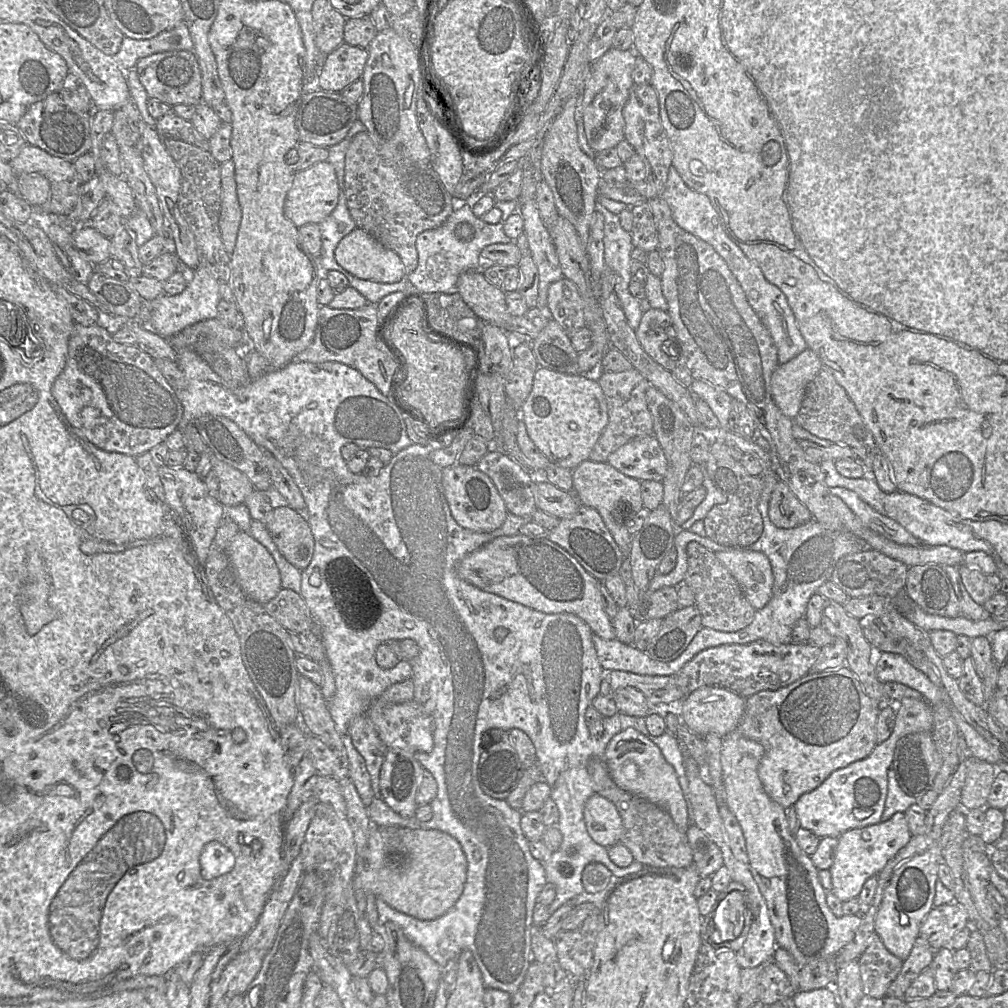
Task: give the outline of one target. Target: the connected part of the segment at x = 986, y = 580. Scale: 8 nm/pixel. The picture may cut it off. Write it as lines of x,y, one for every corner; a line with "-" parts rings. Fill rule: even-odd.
964,564
958,567
965,589
971,598
981,606
993,595
1000,592
1003,577
1000,577
997,573
985,574

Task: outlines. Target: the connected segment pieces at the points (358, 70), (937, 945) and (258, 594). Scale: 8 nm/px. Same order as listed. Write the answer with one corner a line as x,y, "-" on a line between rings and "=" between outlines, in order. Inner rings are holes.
342,43
324,58
318,86
328,92
341,92
362,79
368,59
367,48
=
955,901
933,906
921,923
918,937
924,939
933,951
949,948
949,941
968,923
966,910
=
239,531
227,546
227,556
236,582
252,601
266,605
281,590
279,570
268,550
249,533

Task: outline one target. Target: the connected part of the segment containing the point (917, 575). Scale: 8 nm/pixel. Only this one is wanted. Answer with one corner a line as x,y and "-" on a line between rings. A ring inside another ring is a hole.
942,565
909,567
904,591
925,612
945,617
960,615
959,600

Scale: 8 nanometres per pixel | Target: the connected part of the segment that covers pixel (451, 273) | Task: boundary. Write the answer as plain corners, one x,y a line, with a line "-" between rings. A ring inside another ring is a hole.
473,199
456,202
456,209
441,226
423,231
417,236
418,266
407,278
418,293
457,293
458,277
467,270
479,270
484,265
480,256
483,248
491,244
512,242
504,232
503,222
488,224
482,221
474,215
472,206

